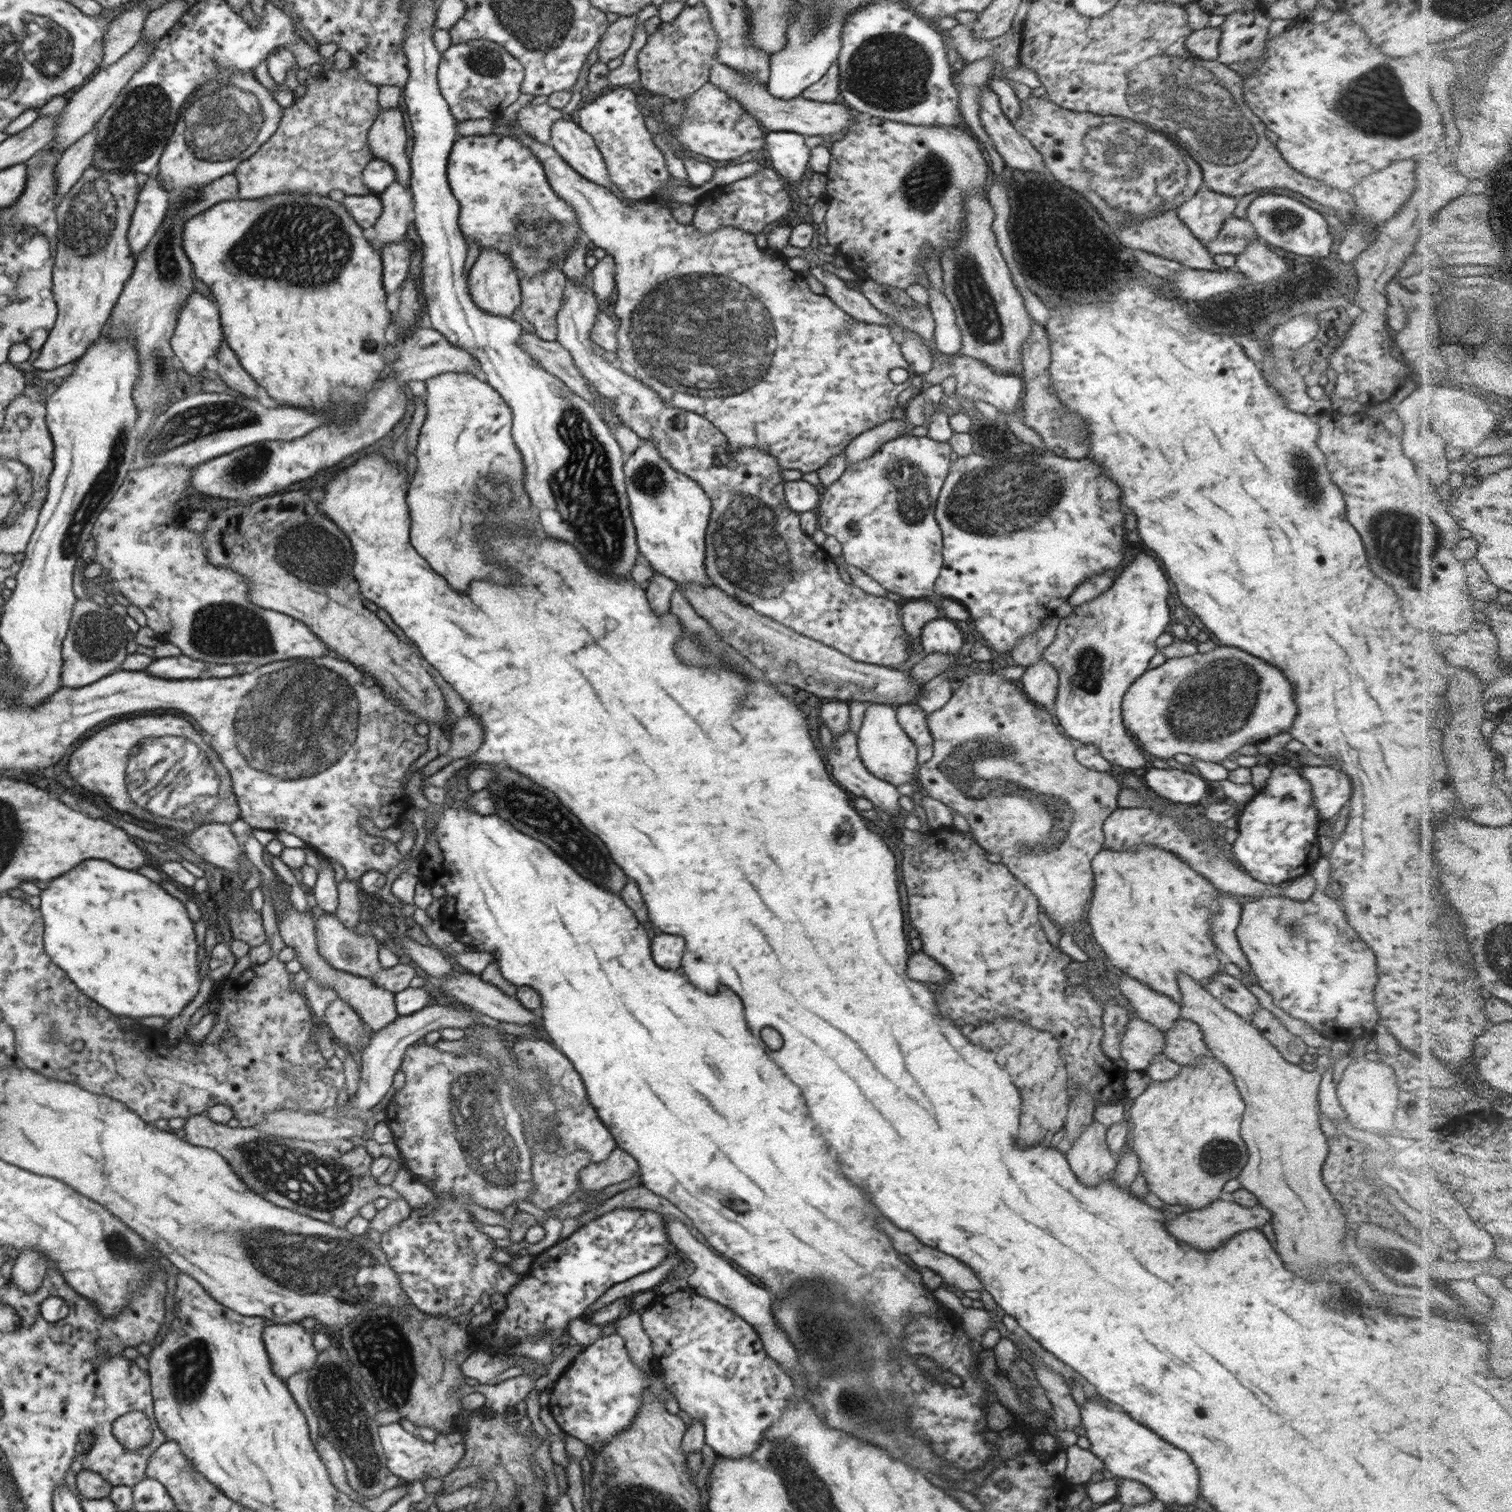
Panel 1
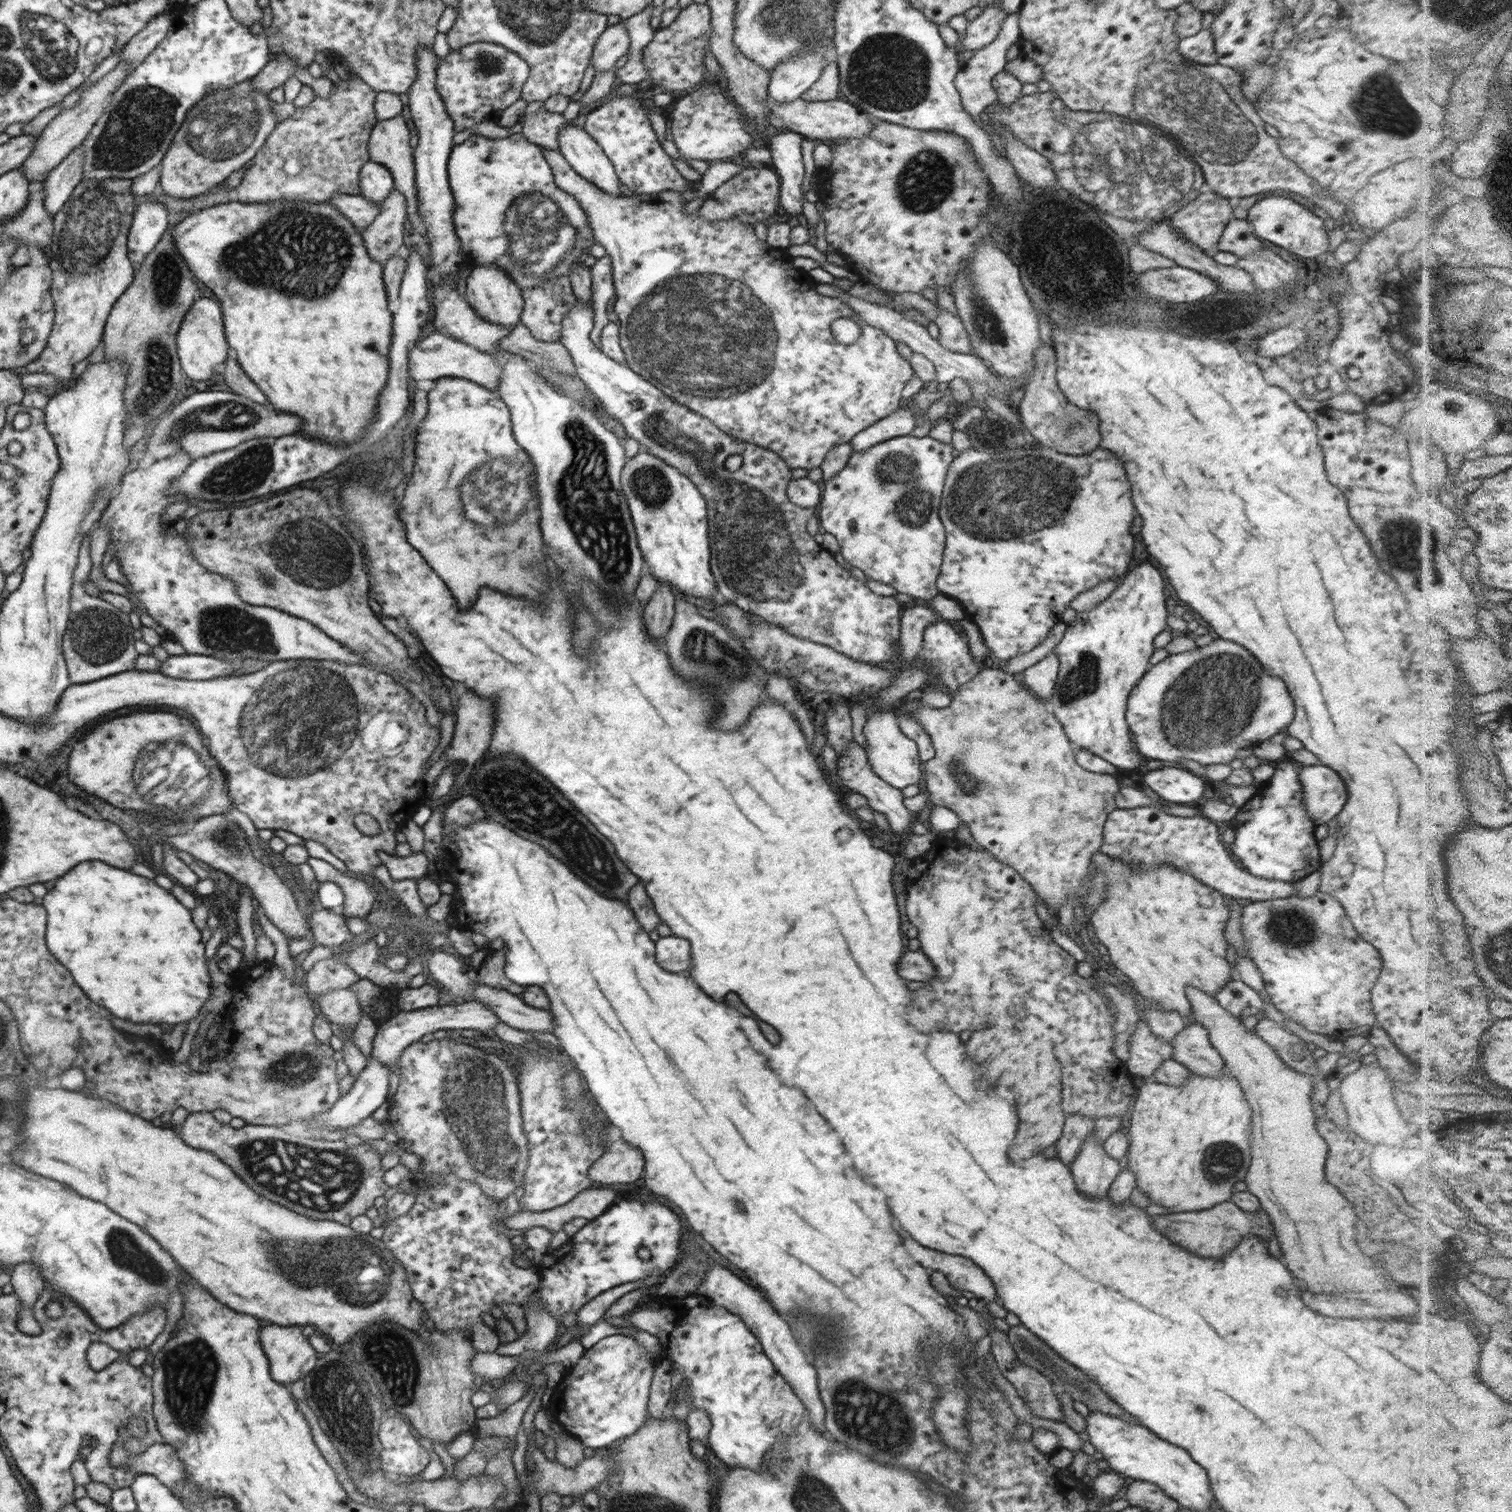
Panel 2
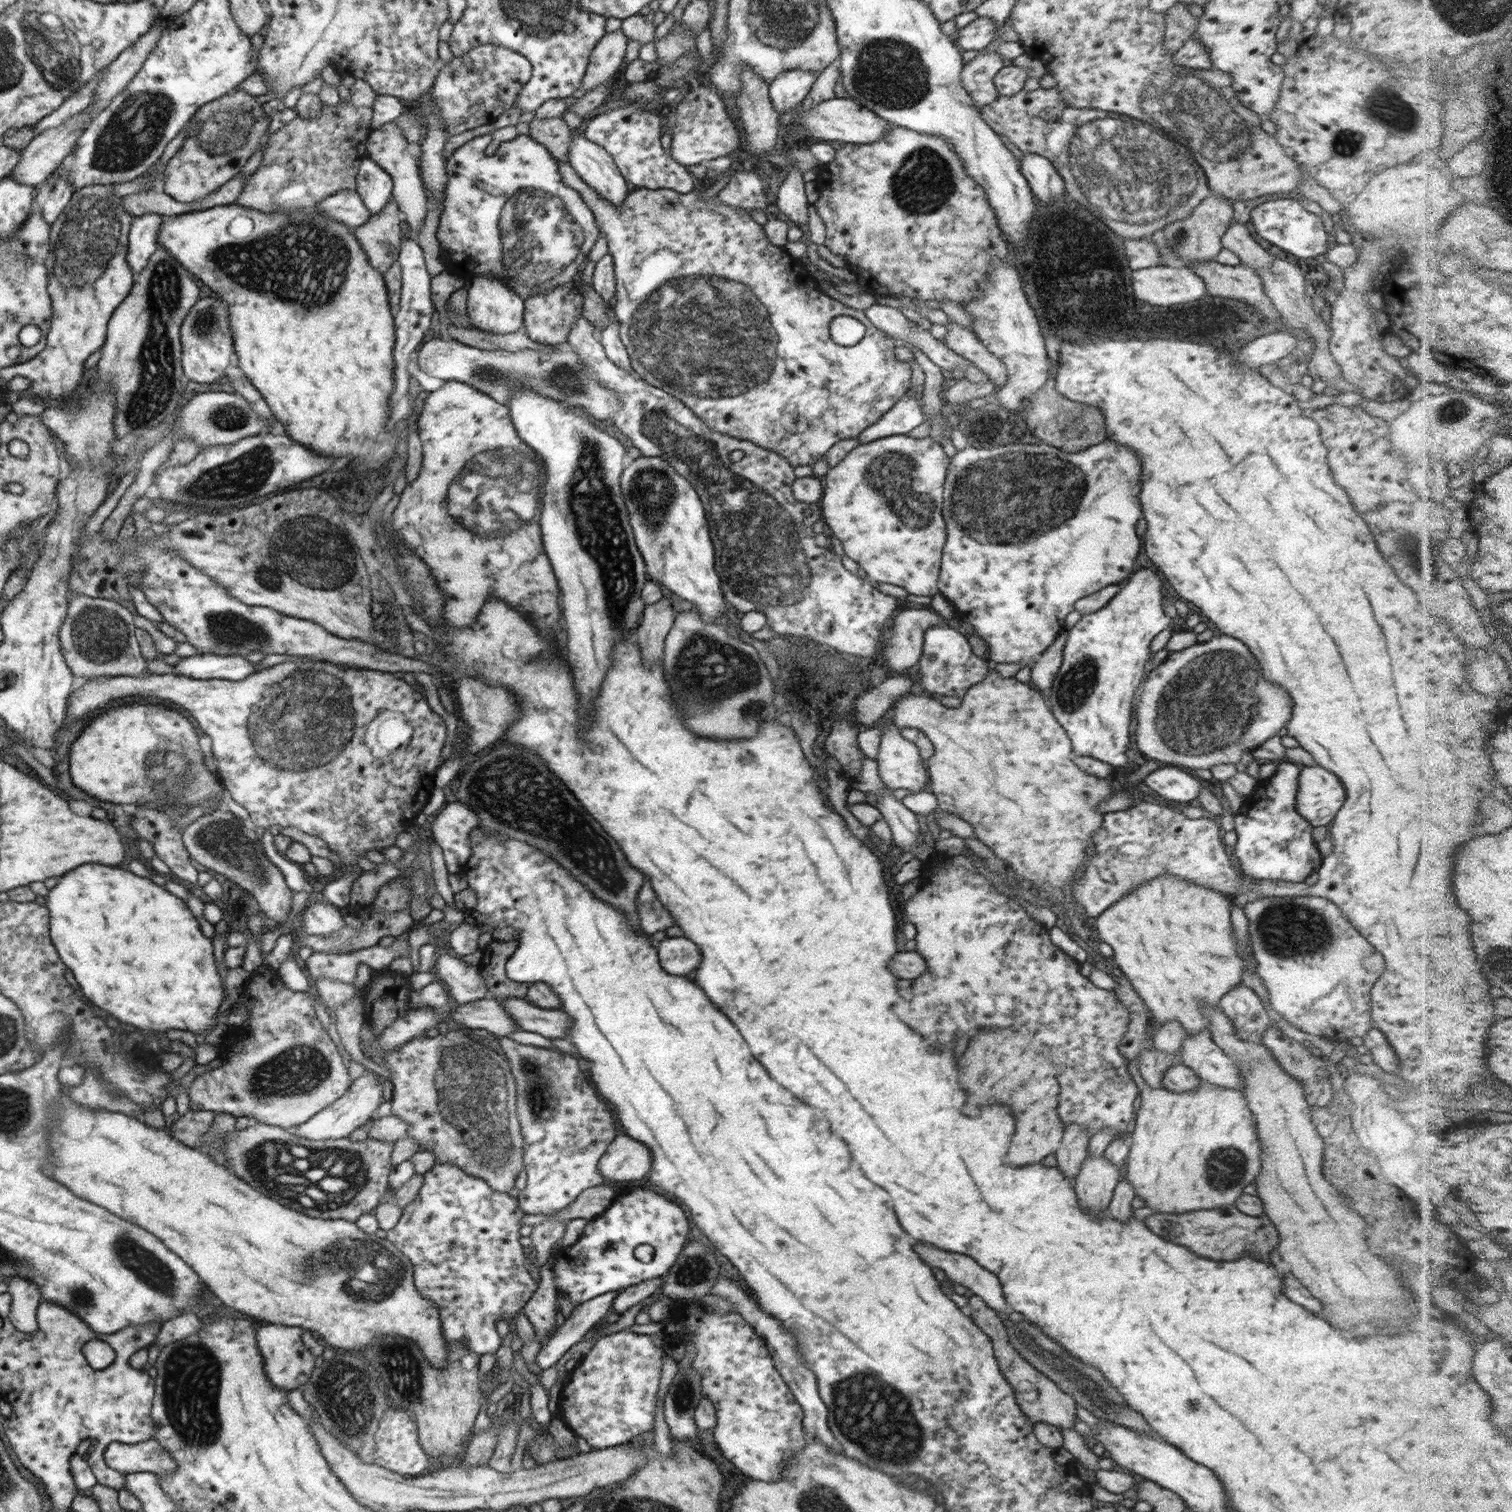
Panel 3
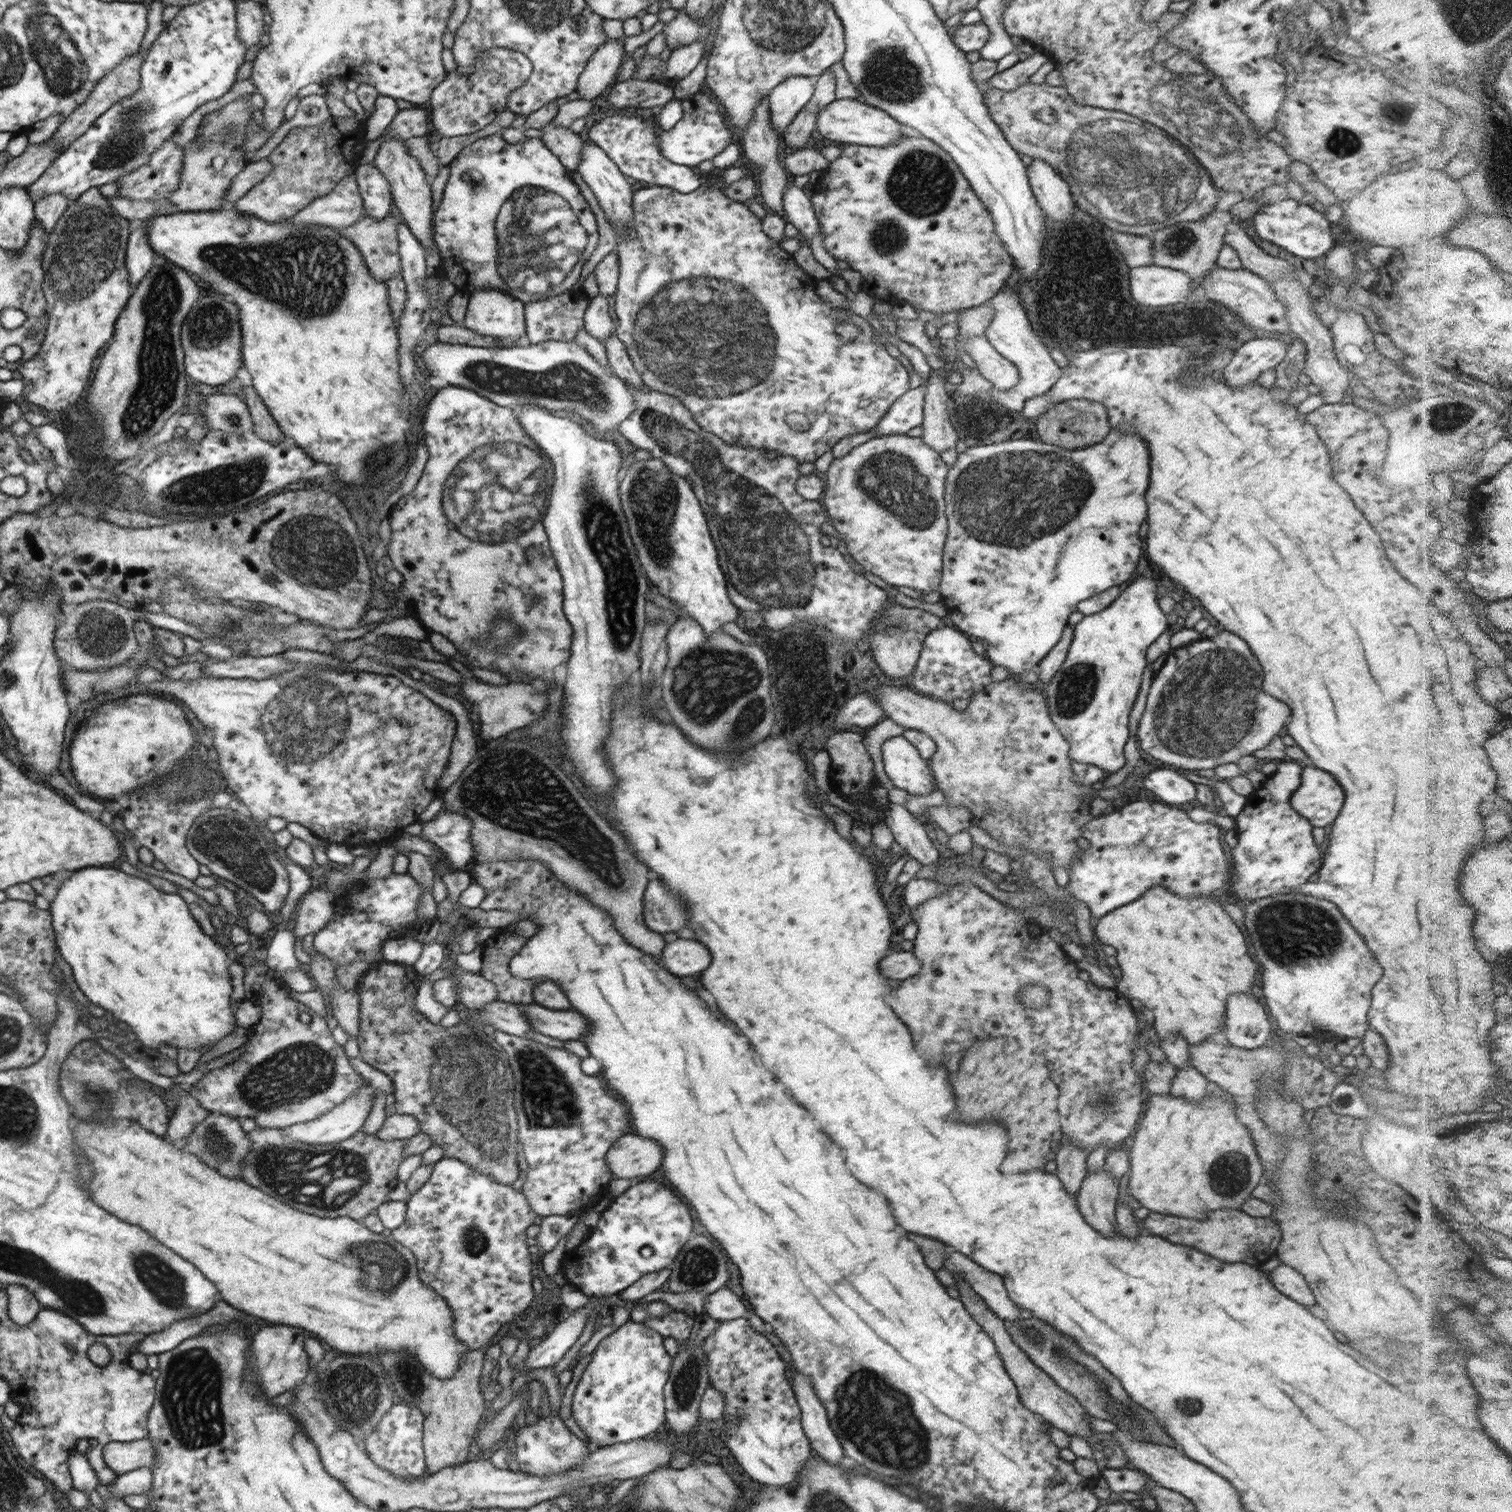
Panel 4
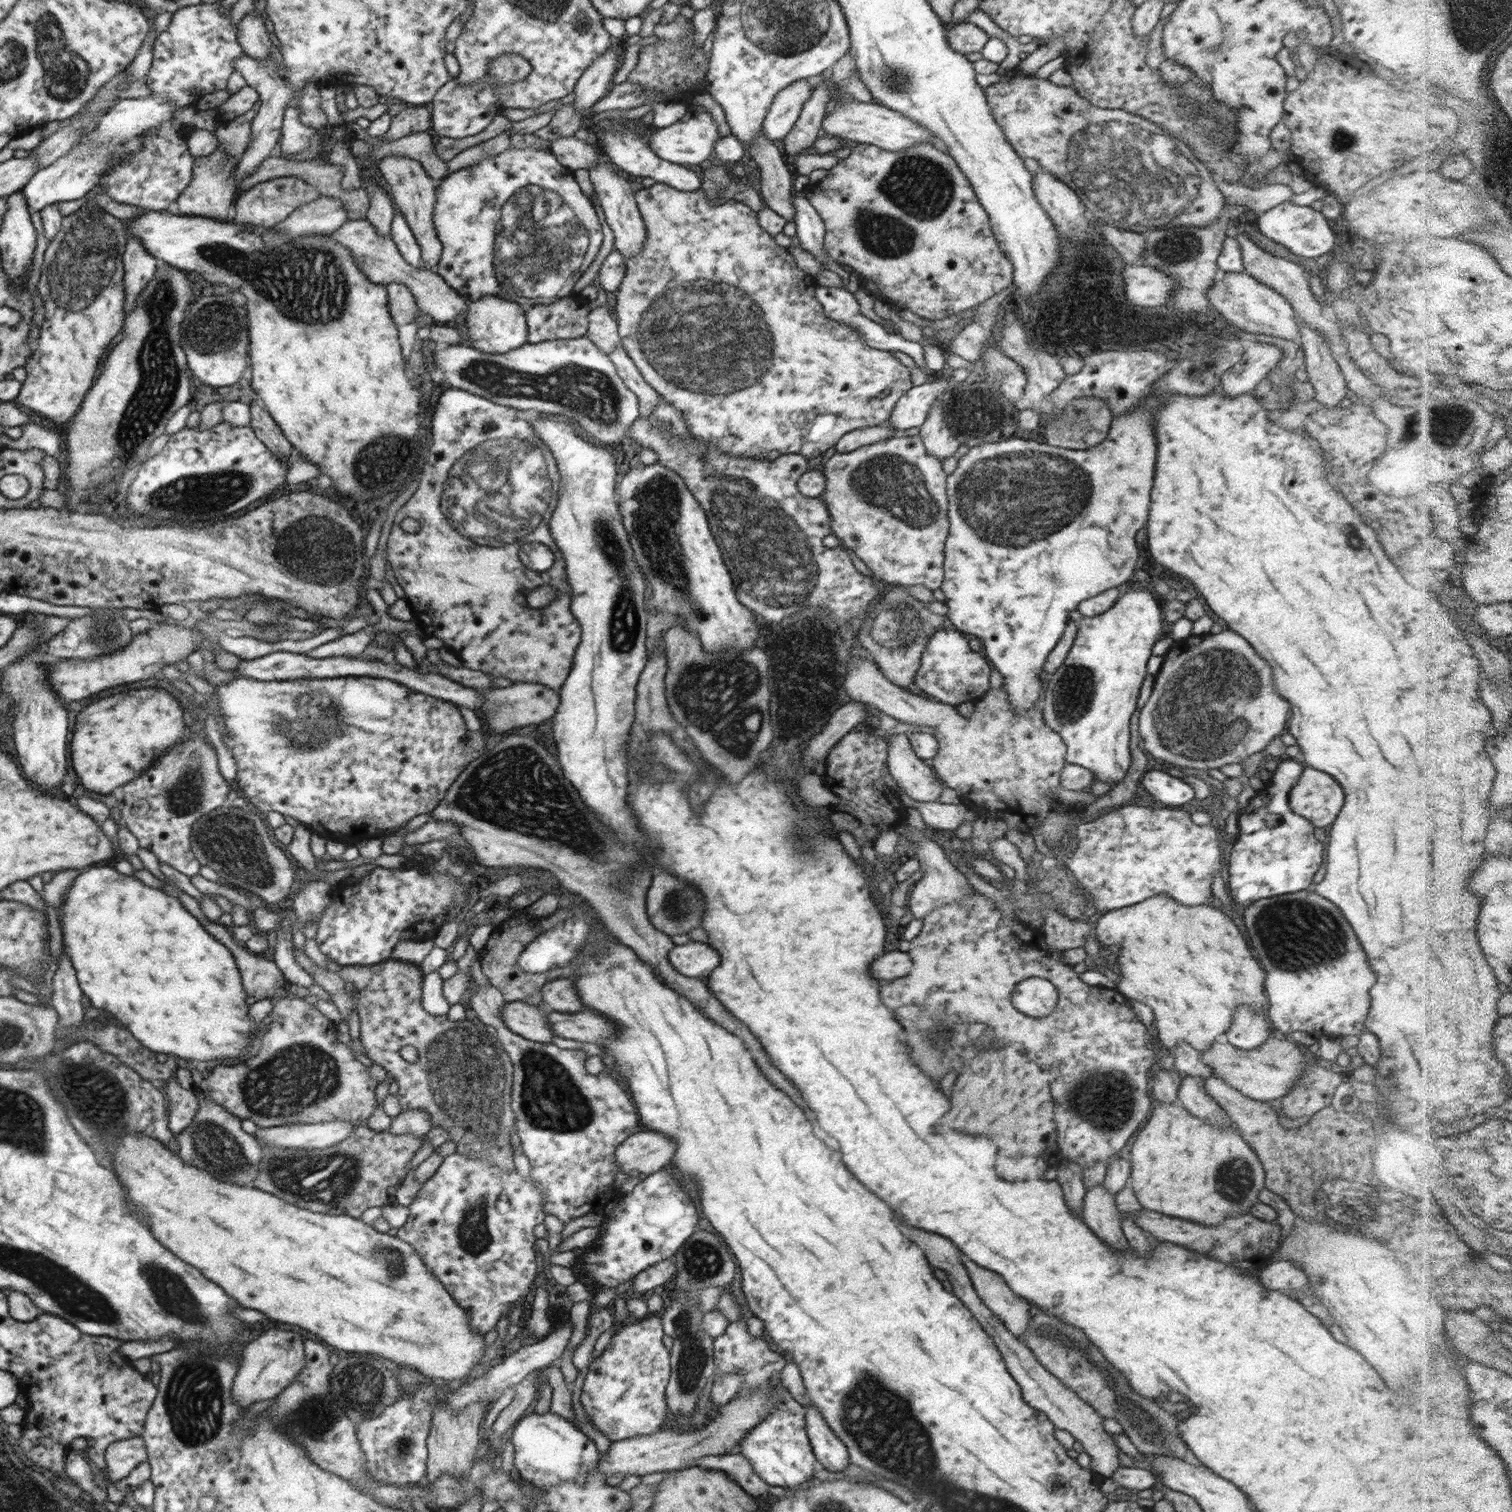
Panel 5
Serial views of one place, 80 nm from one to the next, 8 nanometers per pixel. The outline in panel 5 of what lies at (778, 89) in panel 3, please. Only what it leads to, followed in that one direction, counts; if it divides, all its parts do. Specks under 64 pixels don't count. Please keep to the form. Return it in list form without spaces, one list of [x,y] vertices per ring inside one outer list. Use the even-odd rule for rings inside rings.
[[[800,79],[791,83],[776,94],[763,120],[763,131],[771,141],[783,140],[792,130],[804,103],[814,90],[811,79]]]

